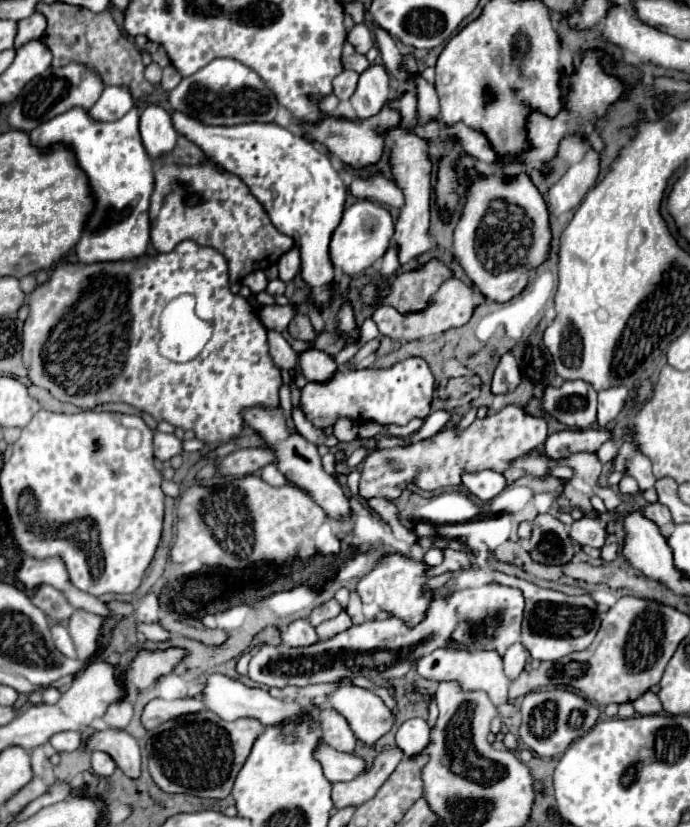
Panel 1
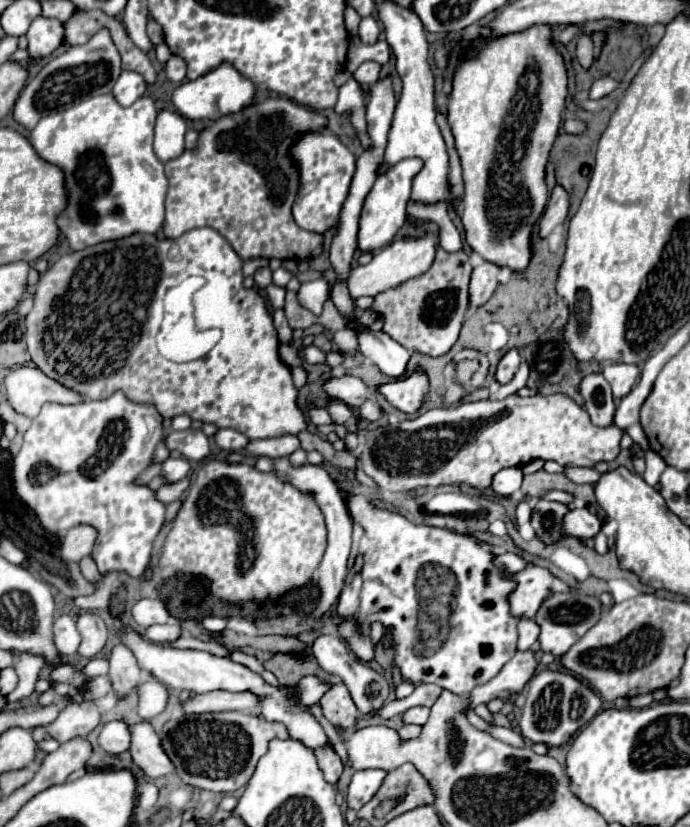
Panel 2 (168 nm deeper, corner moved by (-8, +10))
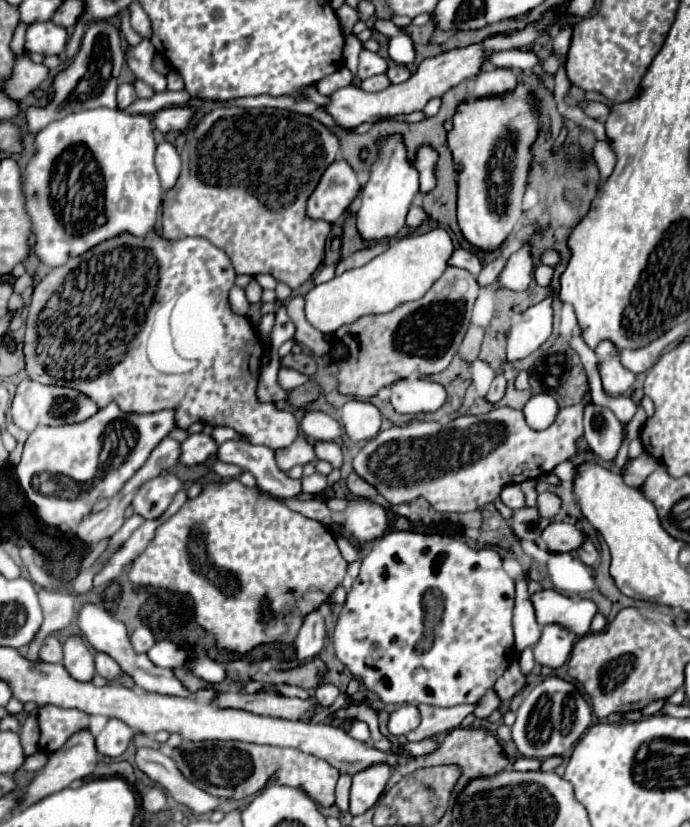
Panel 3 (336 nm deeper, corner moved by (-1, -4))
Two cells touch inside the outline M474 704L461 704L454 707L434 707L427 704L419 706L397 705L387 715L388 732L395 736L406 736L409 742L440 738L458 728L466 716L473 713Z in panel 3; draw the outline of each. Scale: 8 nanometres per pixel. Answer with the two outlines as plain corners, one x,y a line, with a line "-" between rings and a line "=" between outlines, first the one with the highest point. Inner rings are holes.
397,705
387,717
388,732
393,736
406,736
421,723
421,714
416,705
=
421,704
418,708
421,714
421,723
406,735
409,742
440,738
458,728
463,719
473,713
474,704
461,704
448,708

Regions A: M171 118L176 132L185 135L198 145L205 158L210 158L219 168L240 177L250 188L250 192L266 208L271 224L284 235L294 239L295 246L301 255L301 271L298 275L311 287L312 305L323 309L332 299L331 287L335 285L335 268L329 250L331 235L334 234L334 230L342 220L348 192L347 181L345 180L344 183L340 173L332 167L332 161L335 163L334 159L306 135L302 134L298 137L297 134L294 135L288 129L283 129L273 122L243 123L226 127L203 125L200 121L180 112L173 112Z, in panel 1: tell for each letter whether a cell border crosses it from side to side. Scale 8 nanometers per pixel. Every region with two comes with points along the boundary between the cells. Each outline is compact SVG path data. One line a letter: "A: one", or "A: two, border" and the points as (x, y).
A: one

